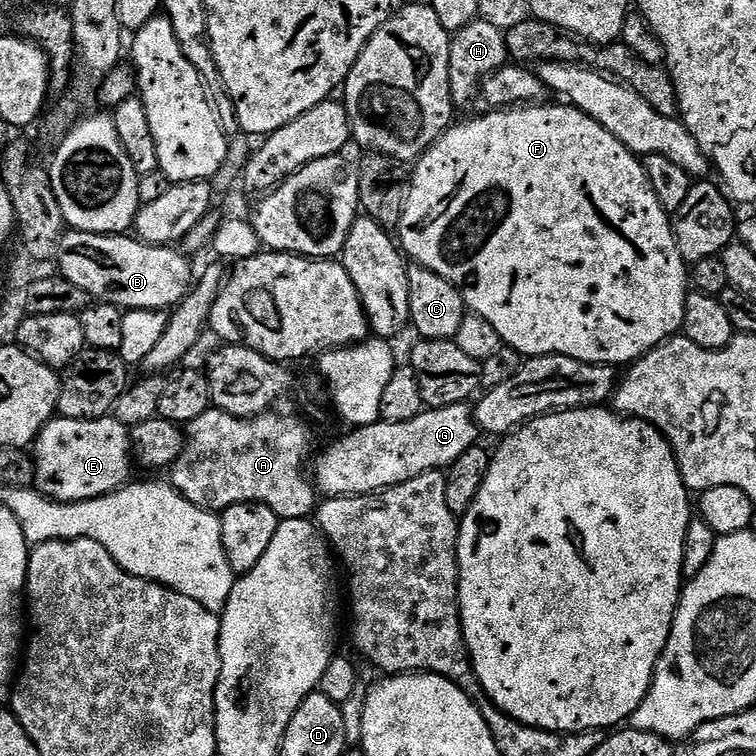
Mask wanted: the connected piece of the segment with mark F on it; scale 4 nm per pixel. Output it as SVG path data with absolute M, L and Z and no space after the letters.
M537 102L527 110L492 110L487 113L489 115L488 120L468 120L465 122L464 128L449 127L447 133L441 136L439 141L433 144L421 159L415 161L416 184L414 180L408 186L408 209L402 214L402 222L398 229L398 243L415 263L423 264L426 270L434 270L434 274L450 281L464 295L465 309L471 315L486 318L490 322L490 326L494 326L498 330L498 338L501 342L507 347L518 350L521 356L525 358L565 356L566 358L578 358L582 362L590 362L591 364L611 364L613 366L624 364L623 366L628 366L647 354L651 348L662 343L663 340L669 340L671 336L675 336L681 331L684 311L686 310L686 298L690 291L690 268L689 265L681 261L680 251L672 235L671 223L666 222L666 213L657 205L656 195L649 189L648 179L642 174L641 161L634 158L633 153L627 151L624 145L618 144L616 139L608 135L607 130L600 127L598 122L587 119L584 113L570 110L569 105L564 102L556 102L560 104L548 103Z

